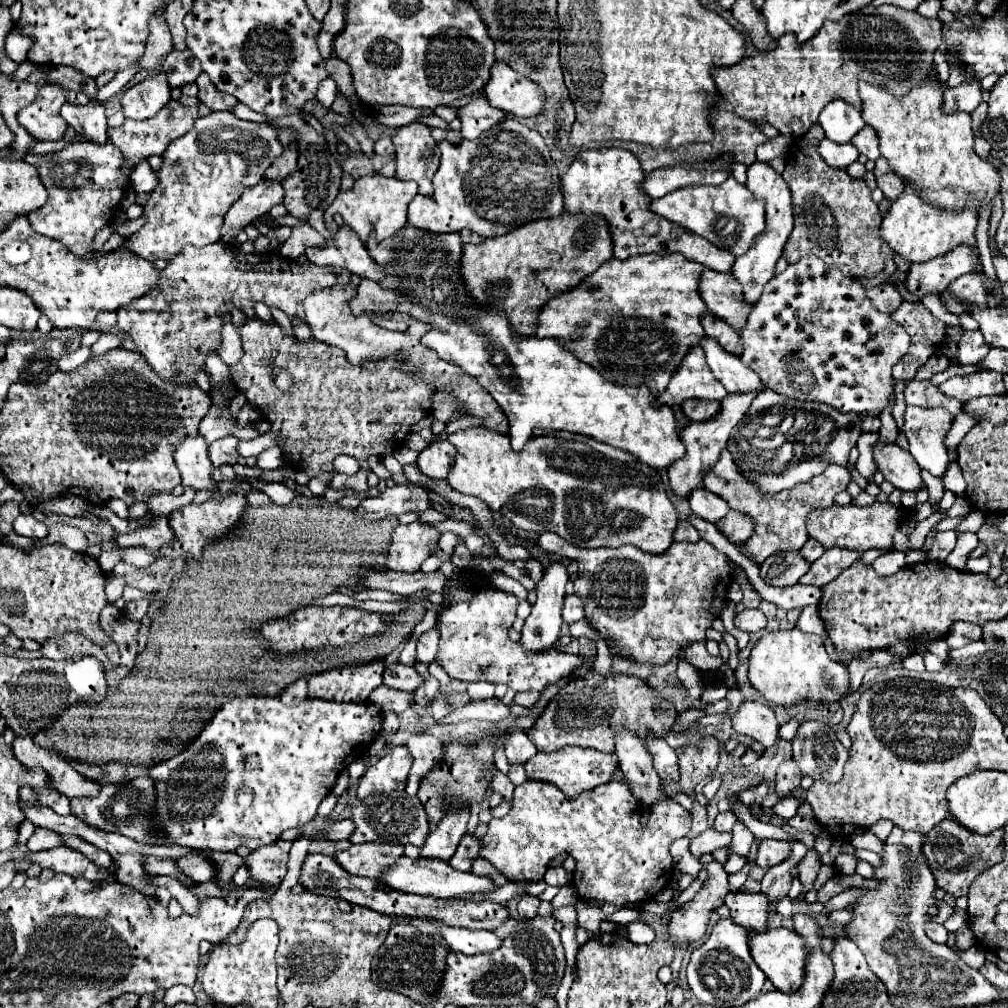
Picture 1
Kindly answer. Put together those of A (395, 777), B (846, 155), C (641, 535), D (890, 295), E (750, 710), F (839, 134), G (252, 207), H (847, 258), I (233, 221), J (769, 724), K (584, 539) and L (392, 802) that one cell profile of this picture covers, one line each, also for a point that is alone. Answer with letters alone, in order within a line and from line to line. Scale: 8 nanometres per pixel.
A
B
C K
D
E J
F
G I
H
L

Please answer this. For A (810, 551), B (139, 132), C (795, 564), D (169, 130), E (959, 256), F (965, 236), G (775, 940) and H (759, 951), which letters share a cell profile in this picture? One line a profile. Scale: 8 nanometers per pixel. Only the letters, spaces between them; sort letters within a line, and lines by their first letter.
A
B D
C
E
F
G H

